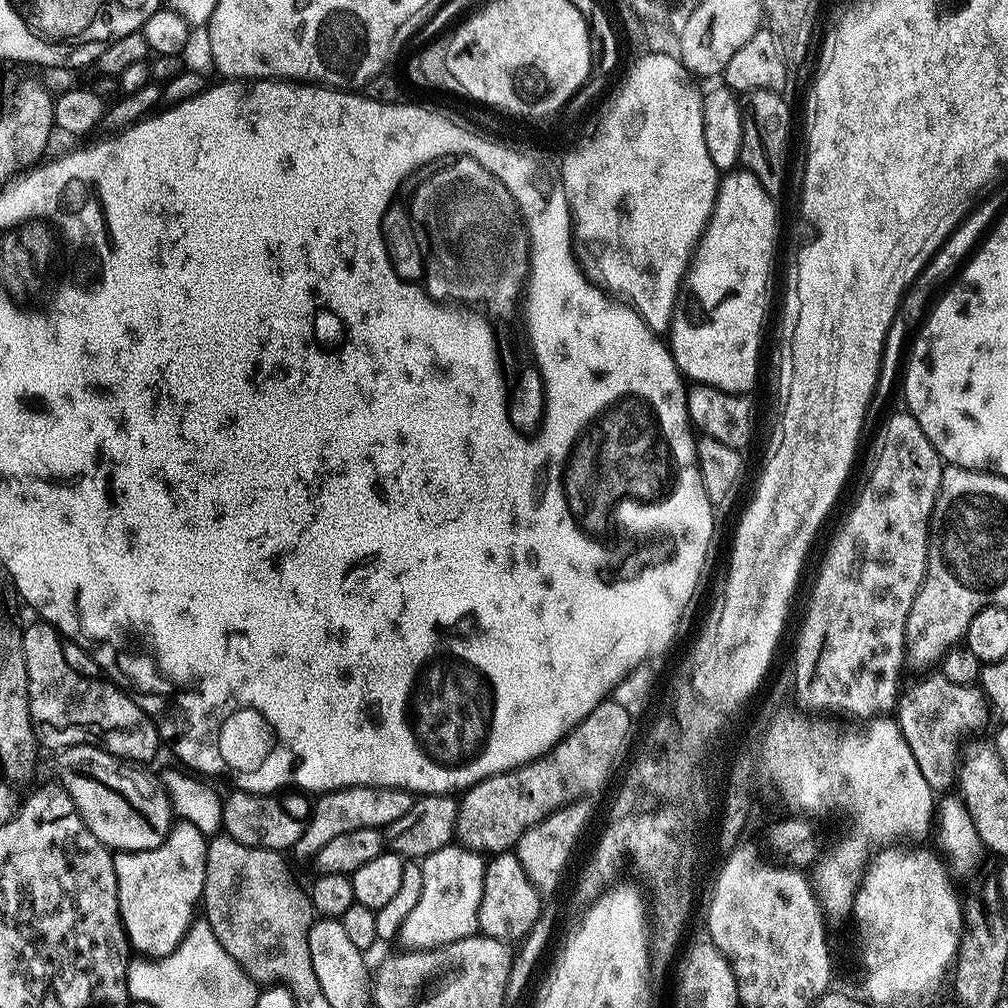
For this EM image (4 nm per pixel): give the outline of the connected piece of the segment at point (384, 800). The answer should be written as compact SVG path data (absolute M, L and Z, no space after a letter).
M339 788L336 792L325 792L319 797L320 800L312 808L312 813L306 816L306 823L302 830L302 838L298 838L294 852L295 855L315 857L326 842L338 838L338 834L350 834L350 830L362 830L363 828L385 829L388 825L402 818L406 810L414 802L411 792L401 788Z

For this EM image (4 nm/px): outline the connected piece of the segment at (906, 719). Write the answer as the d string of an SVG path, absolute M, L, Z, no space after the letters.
M930 674L926 680L916 684L908 693L901 695L898 700L898 723L902 734L906 738L906 746L910 746L910 754L914 754L914 762L918 762L918 770L922 770L922 778L926 778L926 786L930 786L933 793L944 794L948 788L957 783L958 765L961 763L960 743L967 736L980 732L988 724L990 703L987 696L979 687L967 684L958 686L939 674Z

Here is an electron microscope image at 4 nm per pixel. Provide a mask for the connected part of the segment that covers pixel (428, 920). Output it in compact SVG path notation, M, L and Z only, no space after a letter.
M452 842L419 861L422 894L418 894L418 906L414 906L414 910L406 914L406 922L402 922L399 943L404 943L408 950L429 950L444 948L467 936L477 935L485 863L481 853Z

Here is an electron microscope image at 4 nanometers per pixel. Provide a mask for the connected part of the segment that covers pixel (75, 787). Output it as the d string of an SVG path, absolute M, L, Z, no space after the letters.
M75 744L73 748L63 749L56 760L56 768L60 771L59 783L74 802L76 811L87 826L109 850L123 850L125 852L141 852L156 848L168 837L168 830L174 823L172 803L164 793L164 785L159 779L144 773L143 767L118 756L112 756L102 748L93 744Z

